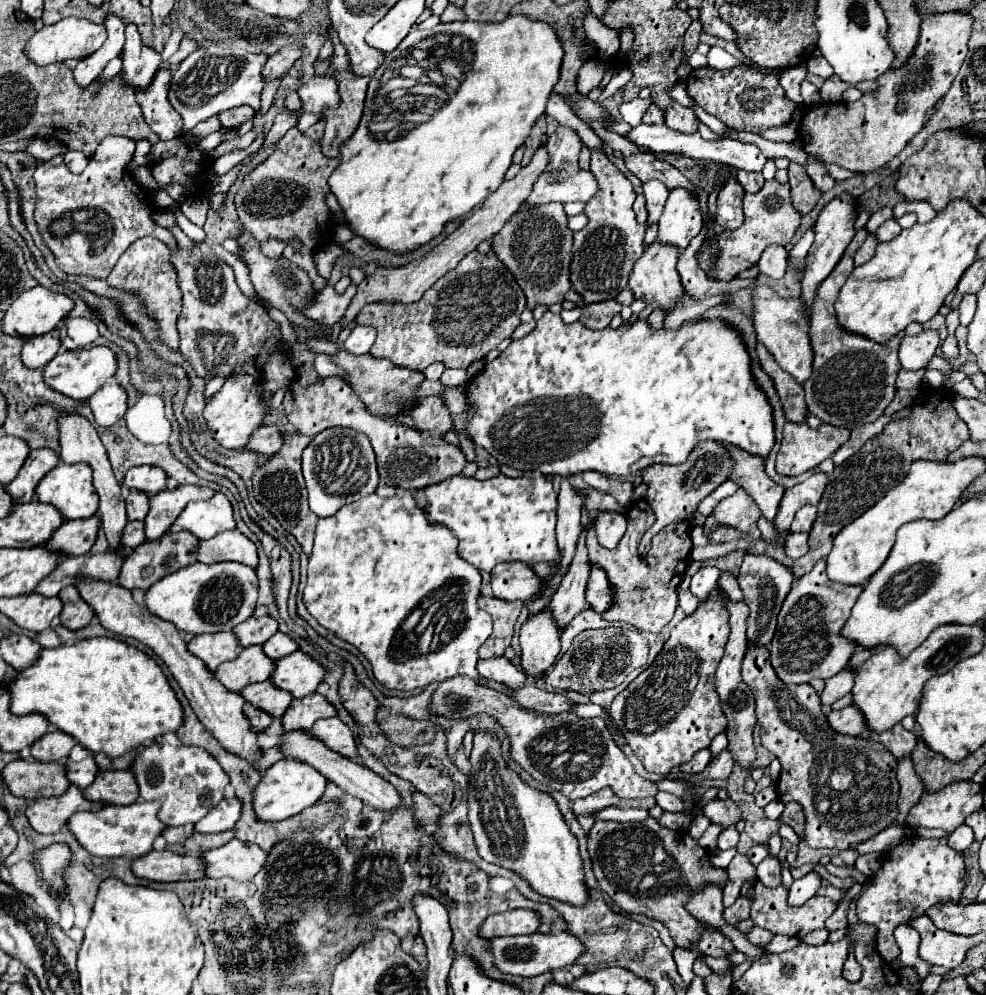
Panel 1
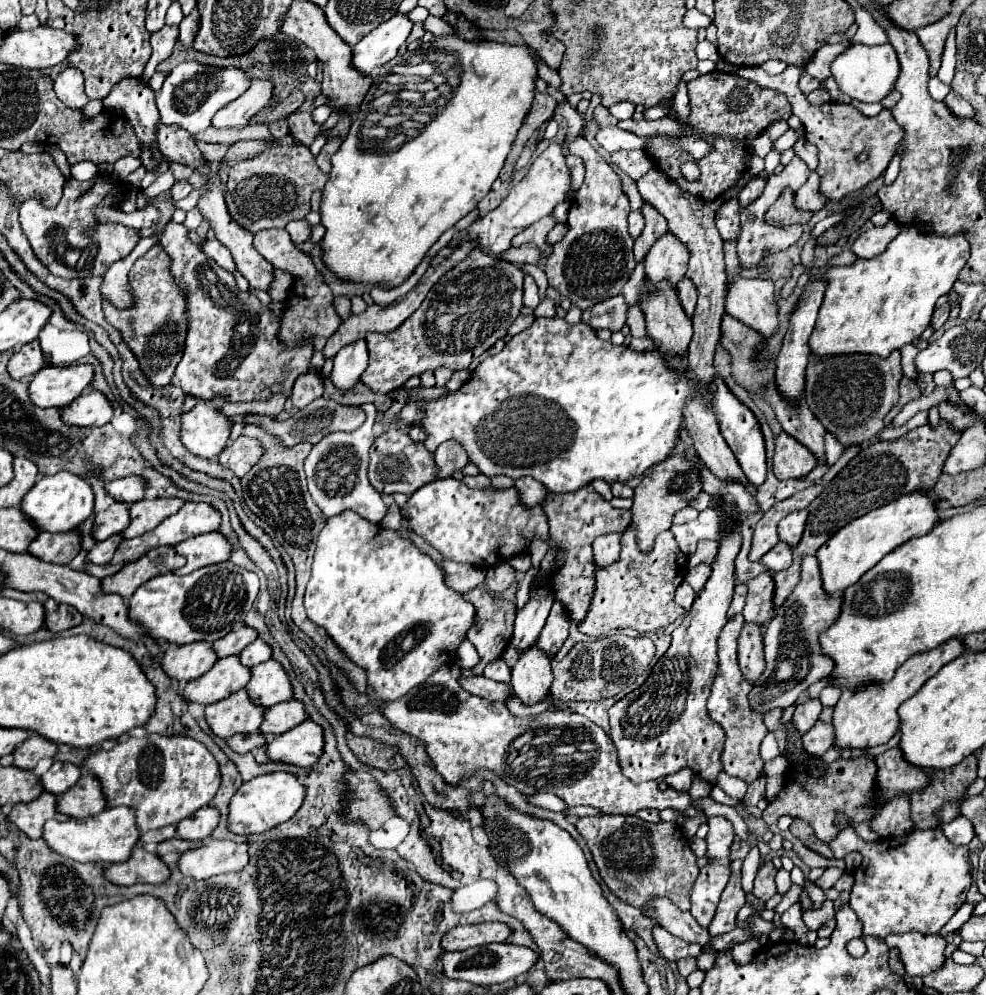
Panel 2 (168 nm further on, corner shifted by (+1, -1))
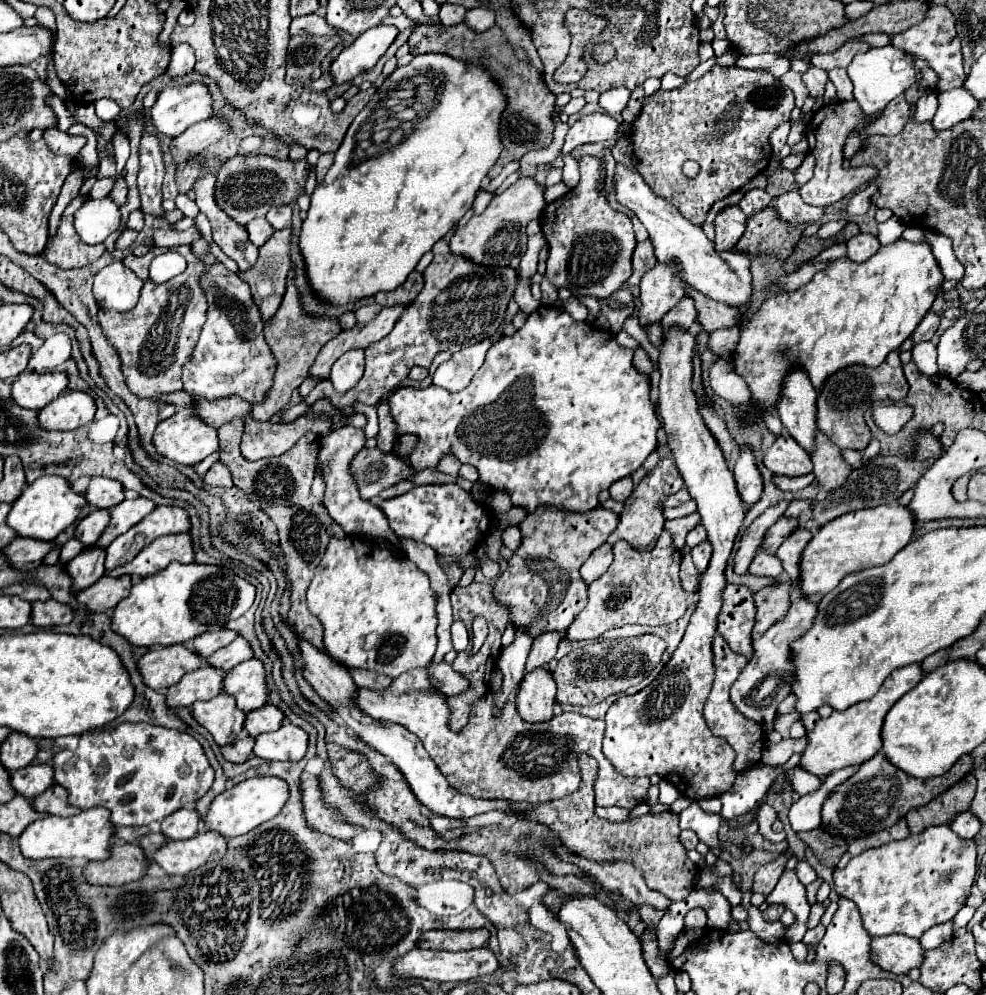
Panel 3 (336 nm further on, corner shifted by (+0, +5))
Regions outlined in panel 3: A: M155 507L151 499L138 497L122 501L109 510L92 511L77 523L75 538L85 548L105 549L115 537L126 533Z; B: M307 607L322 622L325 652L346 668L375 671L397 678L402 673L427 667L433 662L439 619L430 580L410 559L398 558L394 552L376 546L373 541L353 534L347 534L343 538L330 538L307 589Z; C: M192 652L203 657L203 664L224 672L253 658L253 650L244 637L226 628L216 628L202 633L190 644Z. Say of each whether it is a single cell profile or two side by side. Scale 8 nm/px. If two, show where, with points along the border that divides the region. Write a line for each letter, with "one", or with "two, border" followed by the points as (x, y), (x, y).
A: two, border (109, 510), (107, 525), (89, 546)
B: one
C: two, border (238, 635), (232, 641), (203, 658)

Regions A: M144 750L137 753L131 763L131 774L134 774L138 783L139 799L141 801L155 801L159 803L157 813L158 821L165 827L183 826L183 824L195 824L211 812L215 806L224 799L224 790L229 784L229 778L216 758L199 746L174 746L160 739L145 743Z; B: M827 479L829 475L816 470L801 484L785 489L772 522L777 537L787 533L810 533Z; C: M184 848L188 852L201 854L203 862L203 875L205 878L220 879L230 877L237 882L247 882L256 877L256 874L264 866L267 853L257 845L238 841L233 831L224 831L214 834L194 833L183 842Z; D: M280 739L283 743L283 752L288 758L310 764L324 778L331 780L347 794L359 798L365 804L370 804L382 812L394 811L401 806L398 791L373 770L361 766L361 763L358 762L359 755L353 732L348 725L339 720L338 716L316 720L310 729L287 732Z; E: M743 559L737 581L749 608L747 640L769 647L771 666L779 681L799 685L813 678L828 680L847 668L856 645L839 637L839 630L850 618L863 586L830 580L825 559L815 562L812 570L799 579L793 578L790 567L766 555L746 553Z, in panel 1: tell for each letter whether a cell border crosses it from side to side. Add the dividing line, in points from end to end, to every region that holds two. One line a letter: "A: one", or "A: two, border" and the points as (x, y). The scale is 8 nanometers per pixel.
A: one
B: two, border (816, 505), (804, 504), (794, 514), (789, 532)
C: two, border (234, 837), (222, 845), (205, 849), (200, 853)
D: two, border (305, 733), (314, 737), (334, 752), (357, 762)
E: two, border (795, 579), (778, 610), (775, 629), (769, 641), (769, 646)

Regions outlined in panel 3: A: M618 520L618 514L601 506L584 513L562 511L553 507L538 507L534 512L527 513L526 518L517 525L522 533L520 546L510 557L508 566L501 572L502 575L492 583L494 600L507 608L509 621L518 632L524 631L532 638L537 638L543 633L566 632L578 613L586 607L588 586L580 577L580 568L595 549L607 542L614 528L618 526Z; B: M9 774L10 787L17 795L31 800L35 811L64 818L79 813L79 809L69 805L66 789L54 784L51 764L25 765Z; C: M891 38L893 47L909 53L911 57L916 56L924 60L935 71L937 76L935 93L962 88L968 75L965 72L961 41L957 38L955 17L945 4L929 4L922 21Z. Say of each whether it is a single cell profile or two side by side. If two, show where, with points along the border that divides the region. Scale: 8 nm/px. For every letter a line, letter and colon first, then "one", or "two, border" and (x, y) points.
A: one
B: two, border (55, 784), (45, 788), (31, 800)
C: one

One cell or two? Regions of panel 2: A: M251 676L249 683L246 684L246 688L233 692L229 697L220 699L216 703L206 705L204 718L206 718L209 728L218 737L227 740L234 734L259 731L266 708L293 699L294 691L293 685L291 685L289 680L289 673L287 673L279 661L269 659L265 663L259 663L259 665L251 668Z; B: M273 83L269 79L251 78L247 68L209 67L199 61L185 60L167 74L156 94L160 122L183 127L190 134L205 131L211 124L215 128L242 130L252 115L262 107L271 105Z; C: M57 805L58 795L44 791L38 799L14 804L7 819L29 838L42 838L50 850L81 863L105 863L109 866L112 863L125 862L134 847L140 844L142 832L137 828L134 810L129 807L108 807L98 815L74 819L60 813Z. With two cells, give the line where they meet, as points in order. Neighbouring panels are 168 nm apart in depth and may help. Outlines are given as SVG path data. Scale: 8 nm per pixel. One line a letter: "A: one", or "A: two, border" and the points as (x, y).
A: two, border (246, 688), (248, 696), (256, 704), (265, 708)
B: two, border (252, 78), (250, 85), (242, 94), (226, 104), (212, 117), (212, 123)
C: two, border (71, 819), (50, 819), (43, 826), (41, 831), (42, 837)

